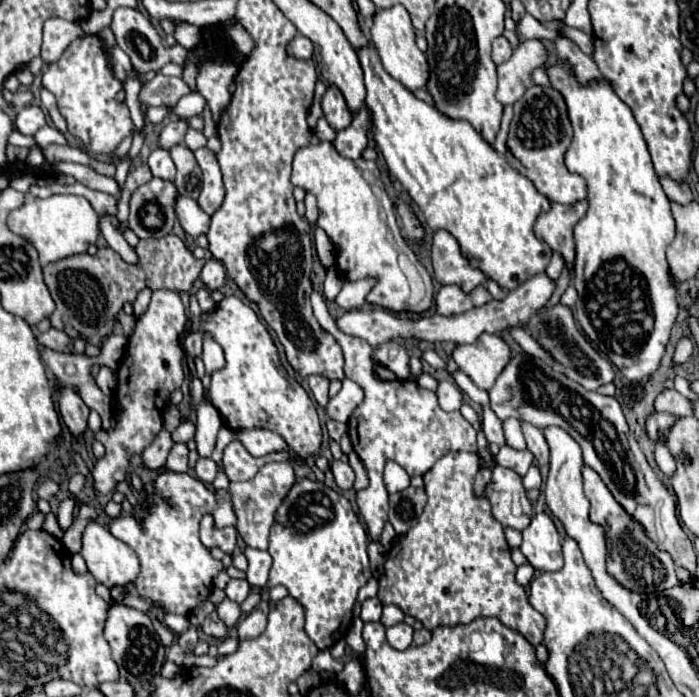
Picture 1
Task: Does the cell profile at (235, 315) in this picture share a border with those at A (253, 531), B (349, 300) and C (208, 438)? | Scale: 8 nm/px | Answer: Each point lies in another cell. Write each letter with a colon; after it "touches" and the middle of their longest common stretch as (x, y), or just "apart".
A: touches (259, 469)
B: apart
C: touches (218, 411)

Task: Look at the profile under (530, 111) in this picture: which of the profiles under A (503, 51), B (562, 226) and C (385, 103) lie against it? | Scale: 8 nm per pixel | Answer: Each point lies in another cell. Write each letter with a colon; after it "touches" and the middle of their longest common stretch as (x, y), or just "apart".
A: apart
B: touches (568, 204)
C: touches (527, 178)

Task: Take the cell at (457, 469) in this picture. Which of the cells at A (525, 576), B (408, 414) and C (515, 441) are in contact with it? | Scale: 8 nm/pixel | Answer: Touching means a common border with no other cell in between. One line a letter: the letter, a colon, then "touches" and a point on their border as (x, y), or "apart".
A: touches (517, 581)
B: touches (444, 454)
C: apart

